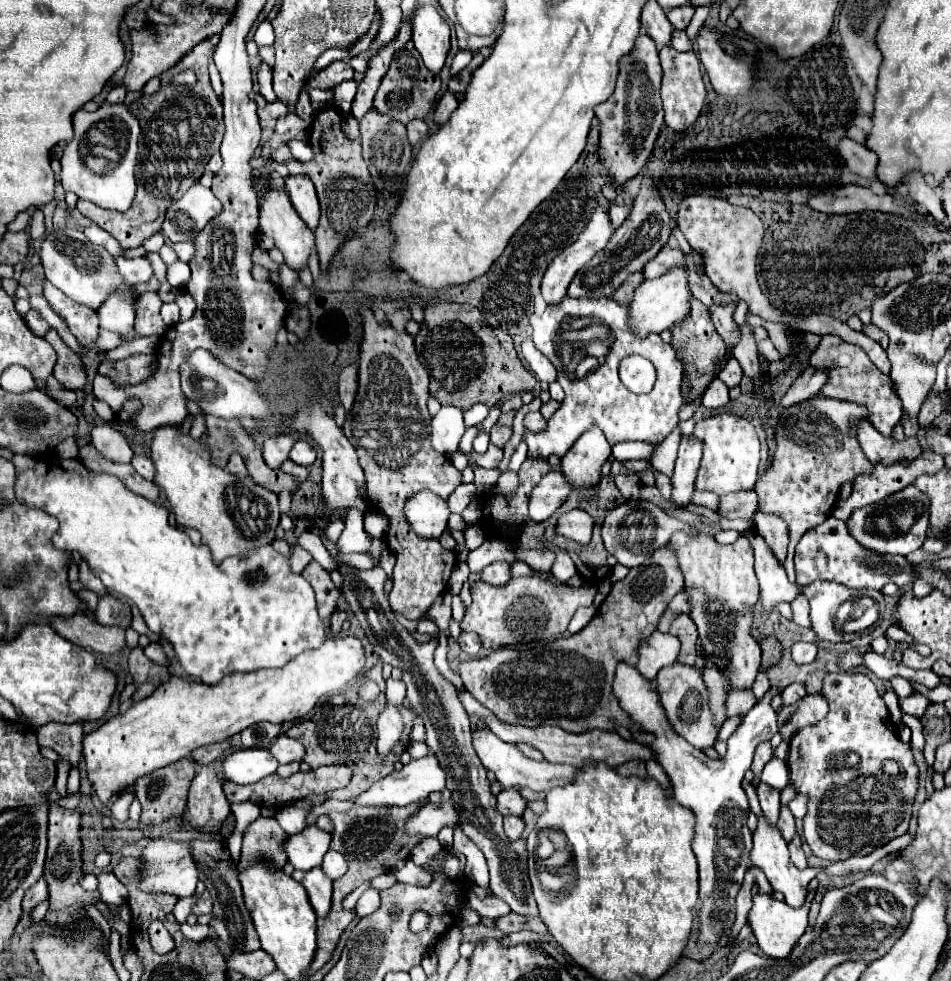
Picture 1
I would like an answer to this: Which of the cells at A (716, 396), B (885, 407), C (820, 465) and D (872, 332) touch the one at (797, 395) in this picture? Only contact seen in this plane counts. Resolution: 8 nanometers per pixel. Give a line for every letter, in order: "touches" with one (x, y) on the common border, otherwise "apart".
A: apart
B: touches (823, 373)
C: touches (800, 403)
D: apart

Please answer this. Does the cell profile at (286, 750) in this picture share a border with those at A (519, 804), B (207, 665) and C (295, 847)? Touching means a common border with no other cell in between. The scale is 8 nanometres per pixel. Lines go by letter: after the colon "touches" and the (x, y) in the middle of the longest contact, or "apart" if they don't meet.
A: apart
B: apart
C: apart

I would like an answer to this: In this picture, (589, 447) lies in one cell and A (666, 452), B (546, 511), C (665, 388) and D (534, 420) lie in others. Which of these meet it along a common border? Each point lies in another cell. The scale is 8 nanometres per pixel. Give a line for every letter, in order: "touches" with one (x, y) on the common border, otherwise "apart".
A: apart
B: touches (565, 480)
C: touches (583, 433)
D: apart

